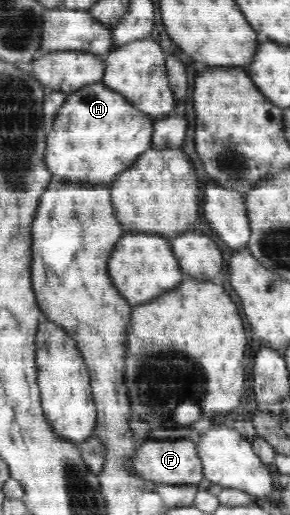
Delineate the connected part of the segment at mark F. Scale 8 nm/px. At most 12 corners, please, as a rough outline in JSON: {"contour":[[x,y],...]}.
{"contour":[[190,438],[139,445],[134,467],[155,484],[205,481]]}

